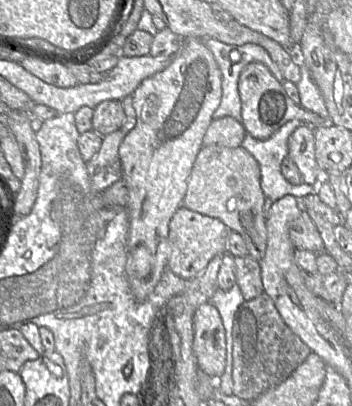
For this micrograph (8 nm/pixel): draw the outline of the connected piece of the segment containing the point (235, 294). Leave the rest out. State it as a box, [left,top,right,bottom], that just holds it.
[210,283,245,374]

